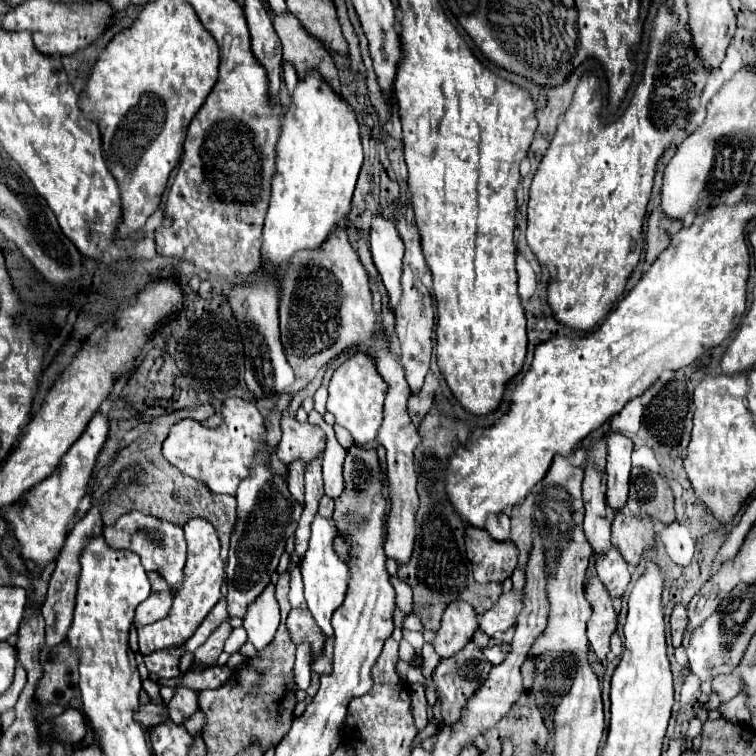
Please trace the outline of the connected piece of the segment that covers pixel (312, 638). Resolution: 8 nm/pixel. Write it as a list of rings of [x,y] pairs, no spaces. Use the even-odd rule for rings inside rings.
[[[291,610],[289,618],[287,618],[287,628],[289,634],[293,638],[295,644],[299,644],[301,640],[309,640],[313,646],[313,656],[319,652],[319,648],[323,646],[323,634],[315,628],[315,622],[311,620],[311,612],[309,610]]]

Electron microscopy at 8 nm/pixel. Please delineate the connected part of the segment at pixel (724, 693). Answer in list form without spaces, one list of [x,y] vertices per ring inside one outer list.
[[[735,674],[713,678],[713,692],[717,692],[723,702],[735,698],[741,692],[741,688],[743,688],[743,684],[741,684],[739,676],[735,676]]]

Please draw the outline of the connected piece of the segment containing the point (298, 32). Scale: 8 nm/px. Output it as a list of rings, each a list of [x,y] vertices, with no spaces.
[[[275,14],[271,16],[271,20],[283,44],[283,60],[289,60],[295,66],[297,76],[303,78],[307,70],[315,68],[323,74],[323,78],[331,84],[331,88],[339,92],[337,68],[325,46],[317,38],[313,38],[303,28],[303,24],[291,14]]]

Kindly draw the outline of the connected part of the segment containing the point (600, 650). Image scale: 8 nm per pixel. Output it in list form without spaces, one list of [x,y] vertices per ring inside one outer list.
[[[595,576],[585,586],[585,598],[591,604],[591,618],[587,624],[587,638],[591,642],[591,650],[599,660],[605,660],[609,654],[609,638],[617,628],[617,614],[613,610],[613,602],[607,596],[601,580]]]

